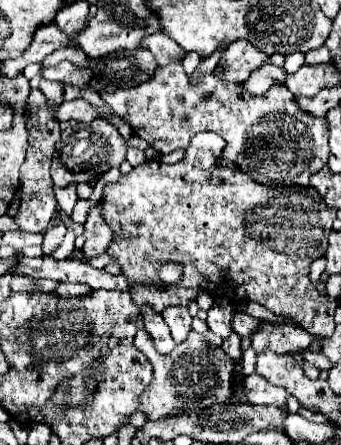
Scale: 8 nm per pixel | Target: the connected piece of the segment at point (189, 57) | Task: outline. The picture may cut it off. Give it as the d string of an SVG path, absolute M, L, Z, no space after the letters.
M196 52L186 53L186 56L182 60L182 64L183 64L185 73L188 76L192 74L199 67L200 63L203 60L204 58Z

